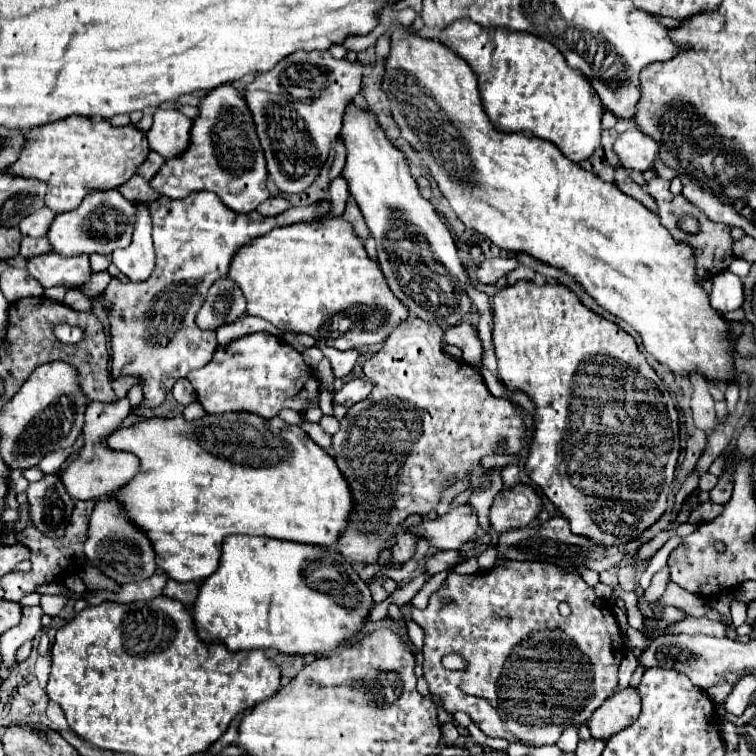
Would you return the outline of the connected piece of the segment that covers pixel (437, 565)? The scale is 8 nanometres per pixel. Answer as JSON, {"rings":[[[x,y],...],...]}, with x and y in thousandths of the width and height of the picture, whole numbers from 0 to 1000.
{"rings":[[[578,729],[575,734],[562,739],[562,758],[578,761],[583,755],[591,755],[607,745],[607,729]]]}

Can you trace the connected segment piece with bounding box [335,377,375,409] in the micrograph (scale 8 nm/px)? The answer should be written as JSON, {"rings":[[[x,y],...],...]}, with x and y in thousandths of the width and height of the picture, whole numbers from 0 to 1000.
{"rings":[[[472,499],[472,501],[464,501],[454,509],[451,517],[443,520],[443,533],[454,536],[454,538],[464,538],[470,536],[472,530],[480,530],[491,517],[493,517],[496,507],[488,504],[488,501],[480,501],[480,499]]]}

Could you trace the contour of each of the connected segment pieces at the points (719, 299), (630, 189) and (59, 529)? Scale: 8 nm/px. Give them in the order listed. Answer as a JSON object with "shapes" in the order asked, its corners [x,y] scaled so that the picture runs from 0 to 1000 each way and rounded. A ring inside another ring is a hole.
{"shapes":[[[[954,358],[940,366],[940,374],[943,374],[943,382],[938,388],[938,398],[946,411],[962,414],[980,406],[983,377],[975,364],[970,364],[967,358]]],[[[816,224],[813,226],[813,245],[827,255],[827,258],[832,258],[832,261],[837,261],[837,263],[843,263],[845,269],[851,269],[858,279],[864,279],[864,282],[869,282],[869,269],[866,269],[866,263],[851,250],[851,247],[845,247],[843,242],[837,242],[835,239],[835,234],[832,234],[832,226],[827,226],[827,224]]],[[[60,628],[49,639],[38,639],[38,684],[41,692],[62,710],[81,710],[94,689],[97,660],[73,628]]]]}

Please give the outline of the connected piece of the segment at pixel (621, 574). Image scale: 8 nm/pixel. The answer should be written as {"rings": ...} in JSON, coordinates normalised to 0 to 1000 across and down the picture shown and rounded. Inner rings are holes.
{"rings":[[[837,747],[821,750],[816,755],[816,763],[819,763],[819,774],[821,774],[824,782],[837,782],[840,779],[840,750]]]}

